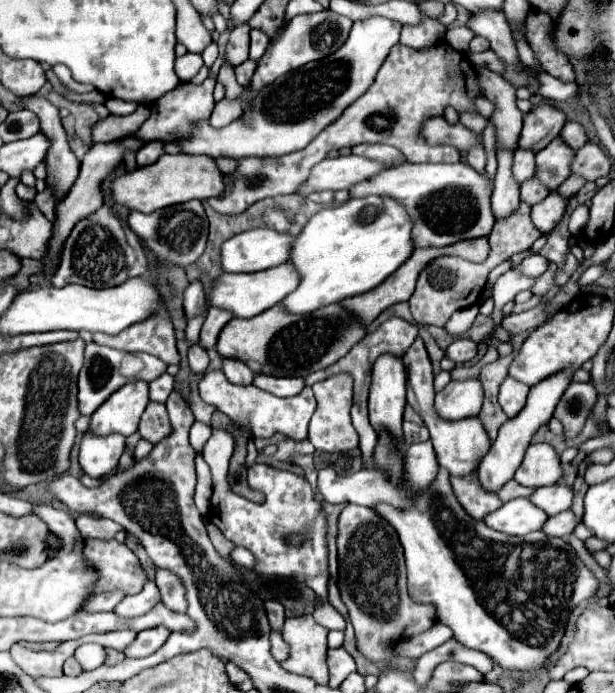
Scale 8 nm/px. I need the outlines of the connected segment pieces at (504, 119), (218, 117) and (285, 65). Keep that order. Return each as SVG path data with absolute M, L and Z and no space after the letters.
M478 68L478 82L484 96L496 106L490 120L496 124L496 142L514 148L522 130L522 112L516 106L516 88L500 74Z
M224 98L224 100L216 102L214 112L210 116L210 124L212 124L212 128L224 128L226 124L234 122L240 116L242 116L242 104L238 100Z
M330 10L294 16L284 26L278 40L274 44L270 44L268 50L264 52L264 56L258 60L258 68L256 68L254 78L252 78L252 90L260 92L266 84L272 84L278 76L294 70L294 68L300 68L312 60L322 60L322 58L330 56L332 52L336 52L346 42L350 28L352 28L350 18L336 14L336 12L330 12Z

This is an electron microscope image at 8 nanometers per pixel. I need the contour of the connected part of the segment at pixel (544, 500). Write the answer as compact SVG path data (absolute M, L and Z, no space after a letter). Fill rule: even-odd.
M554 484L554 486L542 486L538 488L530 500L542 508L548 516L556 516L562 510L568 510L572 506L574 500L574 492L572 488L564 486L564 484Z

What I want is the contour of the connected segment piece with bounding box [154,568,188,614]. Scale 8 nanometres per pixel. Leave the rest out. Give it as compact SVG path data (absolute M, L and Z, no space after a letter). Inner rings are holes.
M162 568L156 570L156 586L162 594L162 602L166 608L174 610L174 612L180 612L184 614L188 604L186 604L186 598L184 598L184 586L178 582L178 576L172 574L172 572L166 572Z

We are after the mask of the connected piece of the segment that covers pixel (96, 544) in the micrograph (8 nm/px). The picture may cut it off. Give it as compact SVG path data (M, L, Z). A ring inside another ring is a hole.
M86 540L84 556L100 572L100 580L94 588L96 594L116 588L126 594L136 594L148 580L136 554L116 540Z

